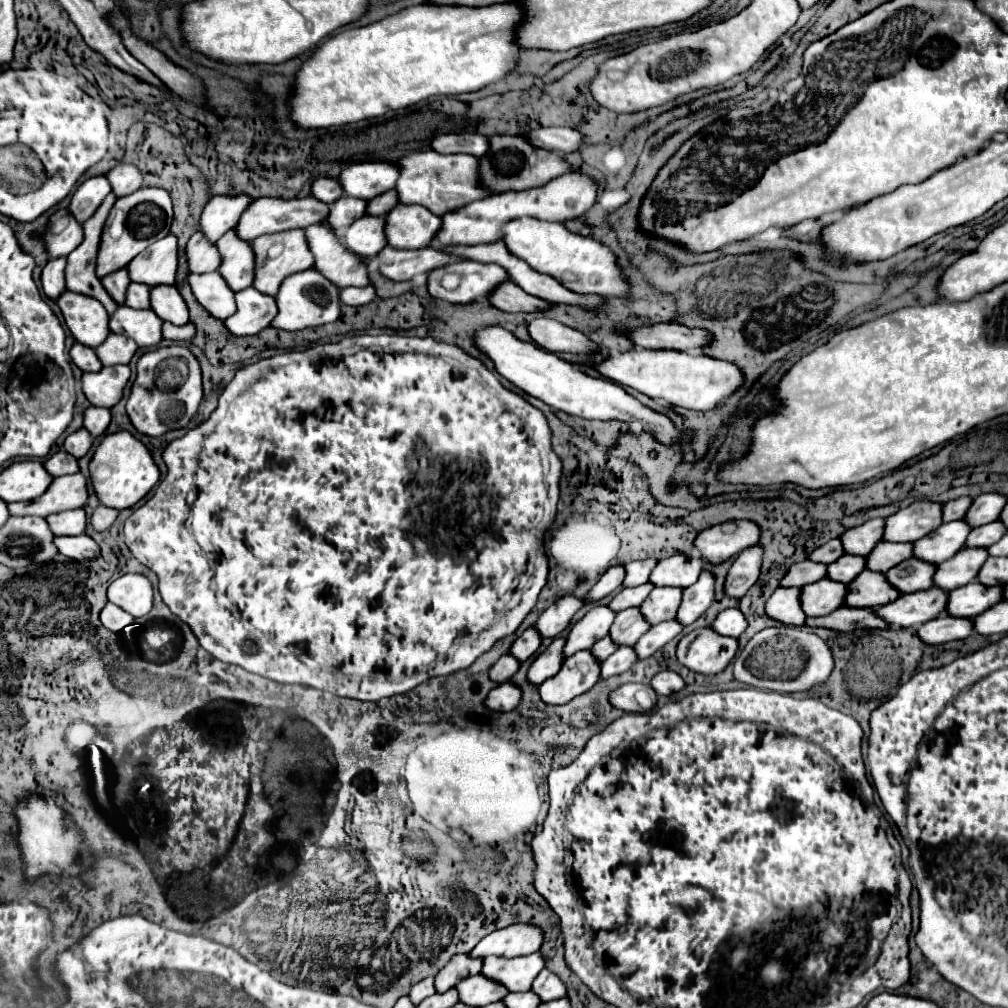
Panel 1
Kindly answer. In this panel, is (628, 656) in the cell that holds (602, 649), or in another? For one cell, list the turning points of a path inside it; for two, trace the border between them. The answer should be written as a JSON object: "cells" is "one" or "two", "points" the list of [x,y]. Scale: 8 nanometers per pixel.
{"cells":"two","points":[[600,663],[604,662],[606,658],[609,658],[613,653],[615,653],[617,647]]}

